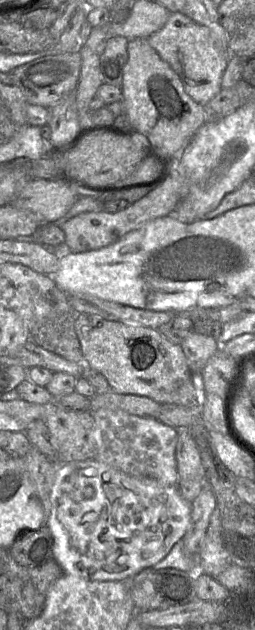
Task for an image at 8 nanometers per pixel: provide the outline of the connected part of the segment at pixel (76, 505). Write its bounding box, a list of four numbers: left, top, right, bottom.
[46,459,192,581]

